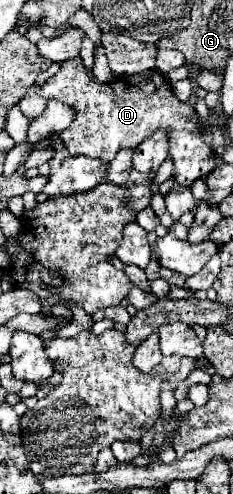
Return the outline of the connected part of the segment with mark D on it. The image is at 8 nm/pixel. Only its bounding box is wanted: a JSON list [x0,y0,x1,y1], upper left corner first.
[19,59,215,187]

